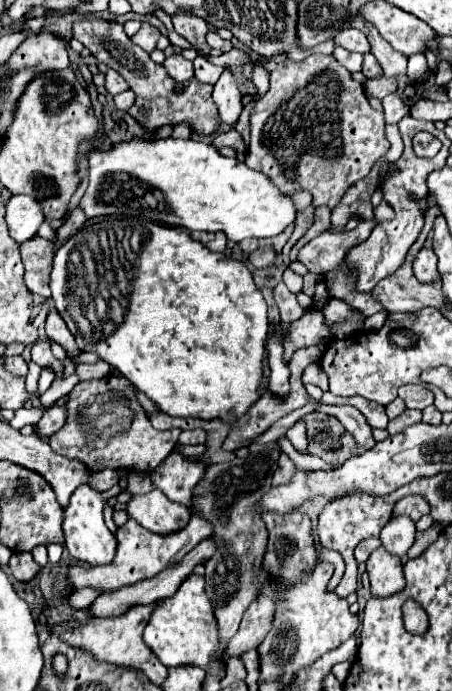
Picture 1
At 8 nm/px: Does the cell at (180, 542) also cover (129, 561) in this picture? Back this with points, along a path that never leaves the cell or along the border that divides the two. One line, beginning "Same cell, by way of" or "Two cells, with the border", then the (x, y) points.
Same cell, by way of (160, 565)

